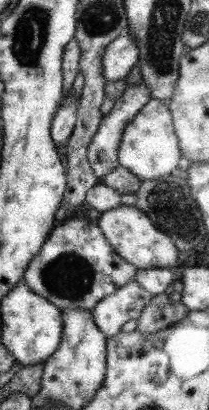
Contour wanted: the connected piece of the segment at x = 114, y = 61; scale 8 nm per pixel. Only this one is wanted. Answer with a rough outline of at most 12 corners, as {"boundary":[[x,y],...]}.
{"boundary":[[128,31],[109,43],[101,60],[106,84],[126,79],[138,62]]}

